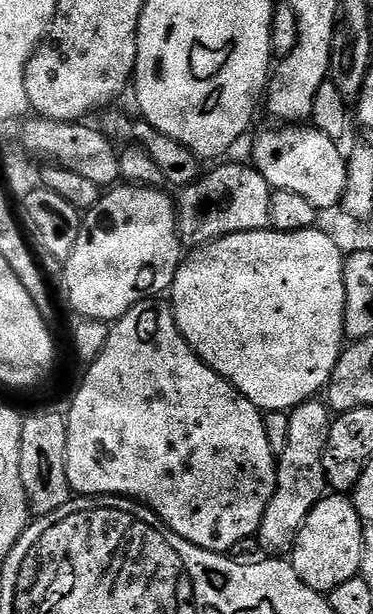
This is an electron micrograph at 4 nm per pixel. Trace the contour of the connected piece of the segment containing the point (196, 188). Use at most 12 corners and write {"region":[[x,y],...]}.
{"region":[[220,165],[175,198],[181,246],[269,228],[274,191]]}

